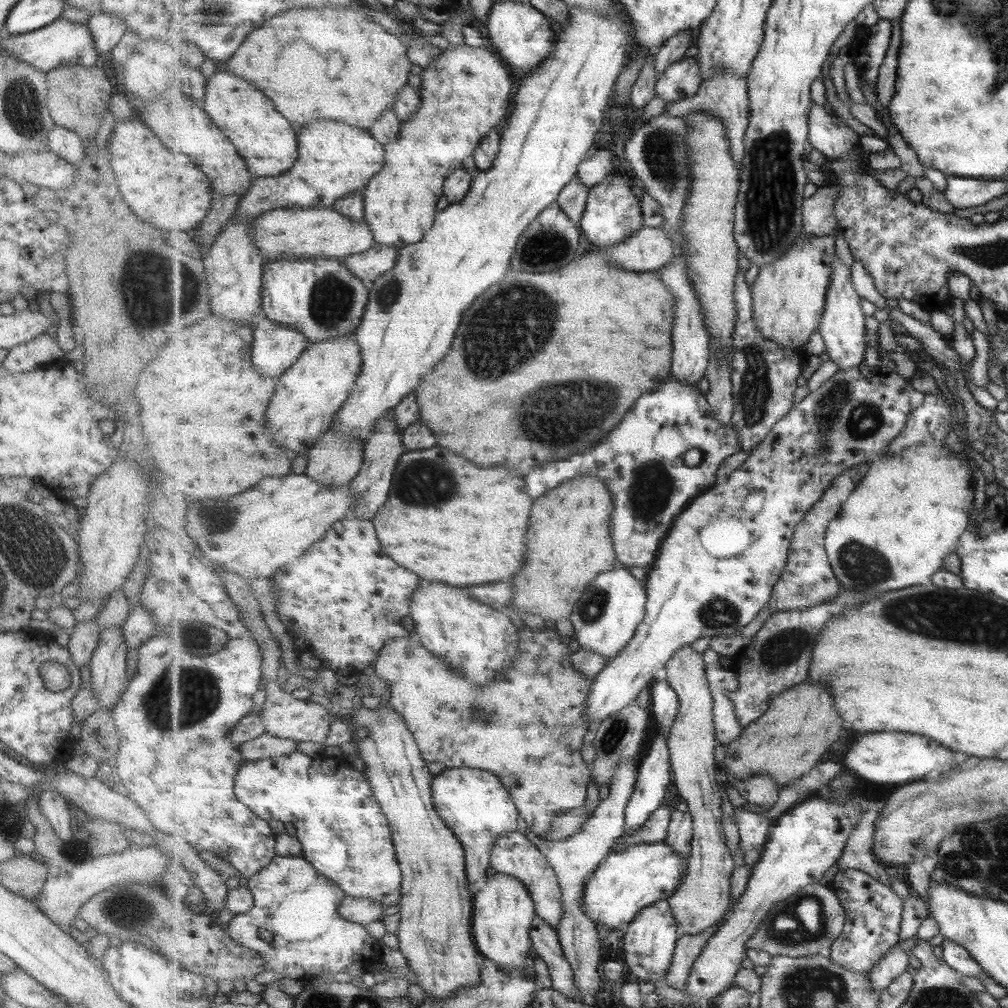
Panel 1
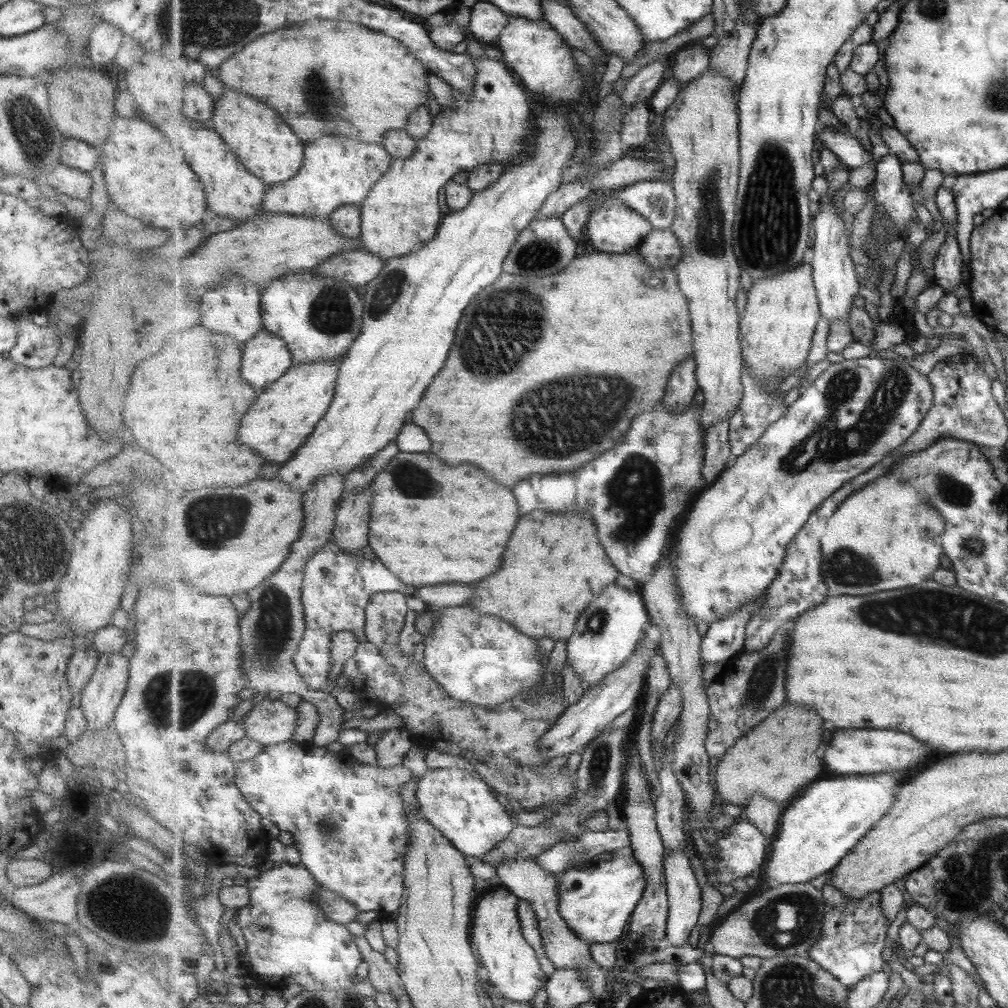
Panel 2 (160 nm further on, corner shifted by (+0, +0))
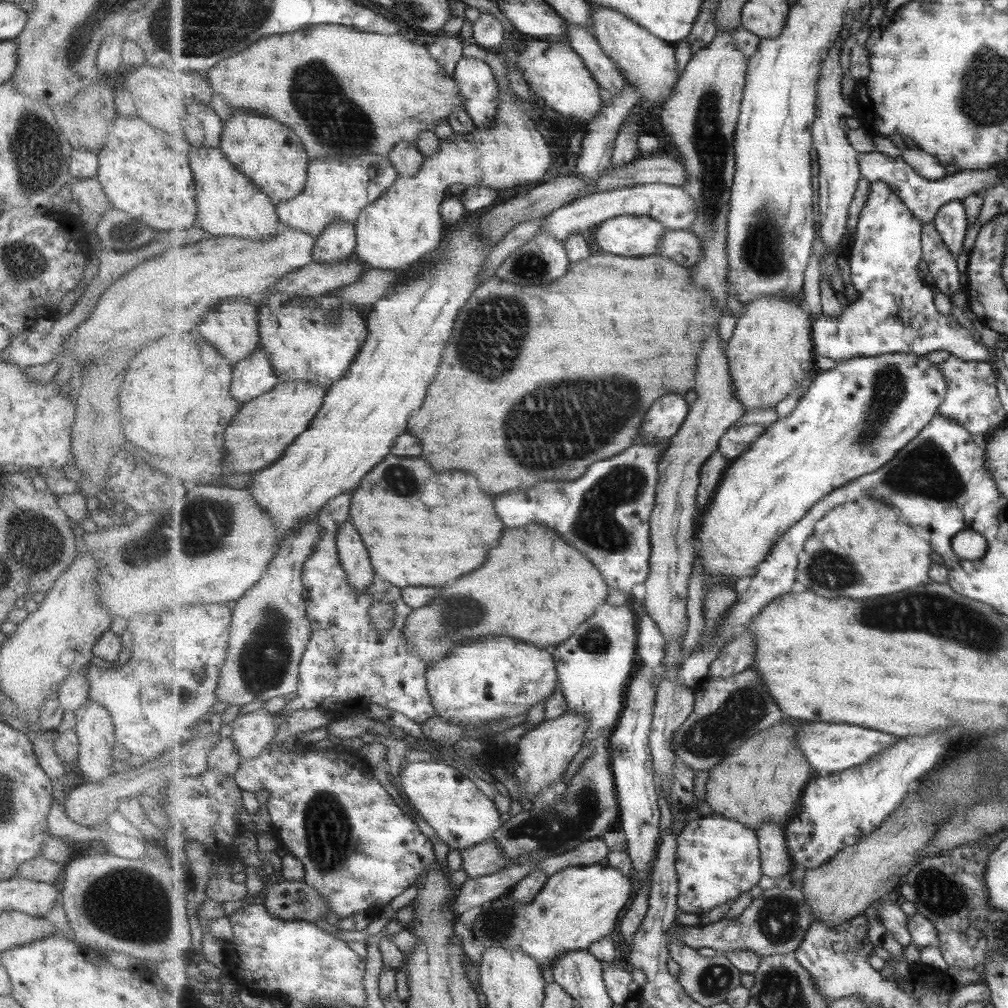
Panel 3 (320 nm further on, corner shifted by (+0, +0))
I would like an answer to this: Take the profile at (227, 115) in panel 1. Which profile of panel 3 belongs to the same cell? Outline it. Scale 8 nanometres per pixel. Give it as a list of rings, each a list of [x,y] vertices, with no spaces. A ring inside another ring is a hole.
[[[239,110],[233,120],[225,120],[220,148],[235,168],[246,174],[274,203],[291,200],[305,189],[310,169],[310,155],[303,140],[295,132],[277,120],[271,120],[254,111]],[[297,144],[297,146],[293,146]]]

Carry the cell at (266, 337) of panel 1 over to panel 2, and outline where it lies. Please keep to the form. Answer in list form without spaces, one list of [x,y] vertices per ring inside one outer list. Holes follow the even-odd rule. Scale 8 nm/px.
[[[266,329],[243,346],[242,377],[261,394],[294,366],[287,343]]]

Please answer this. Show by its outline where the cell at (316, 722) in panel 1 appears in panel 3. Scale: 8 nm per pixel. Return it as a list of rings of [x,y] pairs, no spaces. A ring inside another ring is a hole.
[[[261,708],[235,718],[230,737],[236,744],[241,761],[257,758],[266,751],[278,733],[274,718],[275,714]]]

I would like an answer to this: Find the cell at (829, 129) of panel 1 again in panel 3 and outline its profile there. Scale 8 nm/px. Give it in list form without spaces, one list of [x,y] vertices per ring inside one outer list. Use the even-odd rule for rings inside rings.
[[[865,152],[860,153],[859,162],[863,178],[871,183],[883,181],[894,187],[902,201],[906,203],[907,208],[923,223],[923,226],[935,222],[937,213],[948,202],[980,194],[986,188],[994,186],[996,180],[1006,170],[1007,163],[1007,161],[999,161],[983,170],[957,171],[953,175],[933,181],[923,178],[902,155],[892,158],[881,154],[881,152]]]

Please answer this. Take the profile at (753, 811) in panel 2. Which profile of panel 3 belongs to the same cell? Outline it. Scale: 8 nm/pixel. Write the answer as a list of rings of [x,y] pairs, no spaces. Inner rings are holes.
[[[775,823],[758,832],[763,875],[771,879],[787,876],[793,870],[794,858],[787,846],[786,830]]]

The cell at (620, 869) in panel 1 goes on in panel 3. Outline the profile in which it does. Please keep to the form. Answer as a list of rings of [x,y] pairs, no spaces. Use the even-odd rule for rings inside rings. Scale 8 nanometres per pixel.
[[[601,864],[563,869],[549,877],[533,901],[521,904],[509,892],[486,902],[474,920],[474,938],[485,949],[498,945],[523,950],[539,963],[541,971],[553,970],[553,965],[571,950],[590,950],[594,942],[615,930],[619,914],[631,898],[633,882],[629,877]]]

